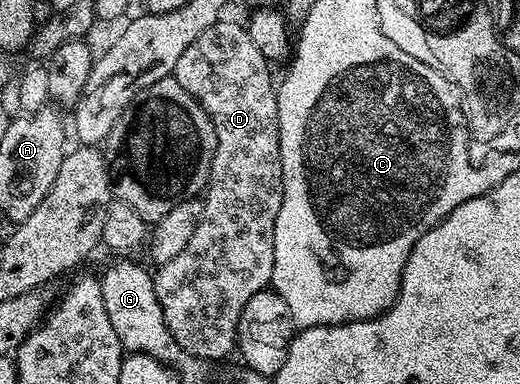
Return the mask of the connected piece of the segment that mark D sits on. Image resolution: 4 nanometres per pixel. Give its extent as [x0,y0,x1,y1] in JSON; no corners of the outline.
[154,18,284,362]

